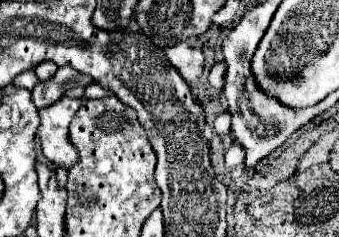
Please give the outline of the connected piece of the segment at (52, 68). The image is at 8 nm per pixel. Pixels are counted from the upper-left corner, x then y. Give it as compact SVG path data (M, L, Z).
M42 62L42 64L38 64L38 66L34 68L34 72L36 72L36 76L38 76L40 82L50 80L50 78L56 74L56 70L58 70L58 66L52 64L52 62Z

